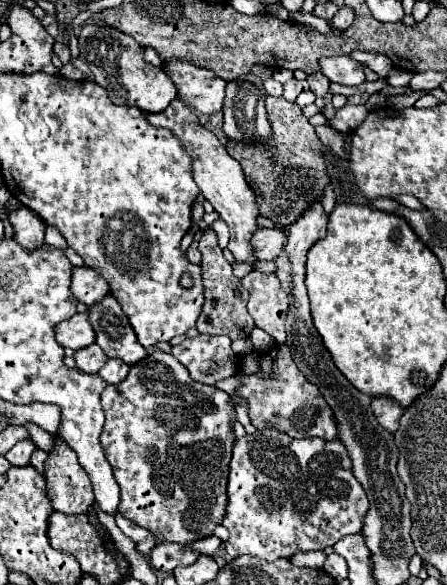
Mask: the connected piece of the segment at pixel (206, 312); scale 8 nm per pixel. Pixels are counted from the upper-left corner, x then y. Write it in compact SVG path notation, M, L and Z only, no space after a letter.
M211 227L203 229L203 233L201 233L199 251L203 255L201 269L203 269L203 281L205 281L205 305L197 319L197 331L207 333L207 335L227 335L227 337L231 337L231 341L247 339L251 329L255 327L253 319L245 307L249 293L241 285L241 281L233 275L231 265L223 257L223 251L217 245L217 235Z

